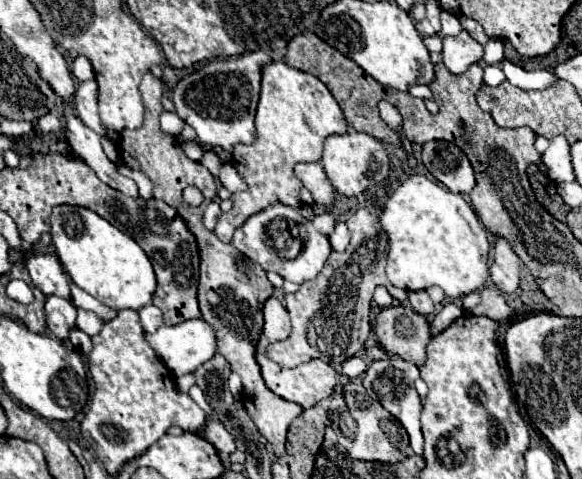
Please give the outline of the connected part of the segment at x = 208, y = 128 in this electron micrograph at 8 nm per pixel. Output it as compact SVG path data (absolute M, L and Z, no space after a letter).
M257 51L243 53L235 59L213 59L201 69L195 69L173 89L171 99L177 115L197 131L201 143L221 145L225 151L231 151L237 143L253 143L257 139L255 107L259 101L261 67L269 61L269 55Z

